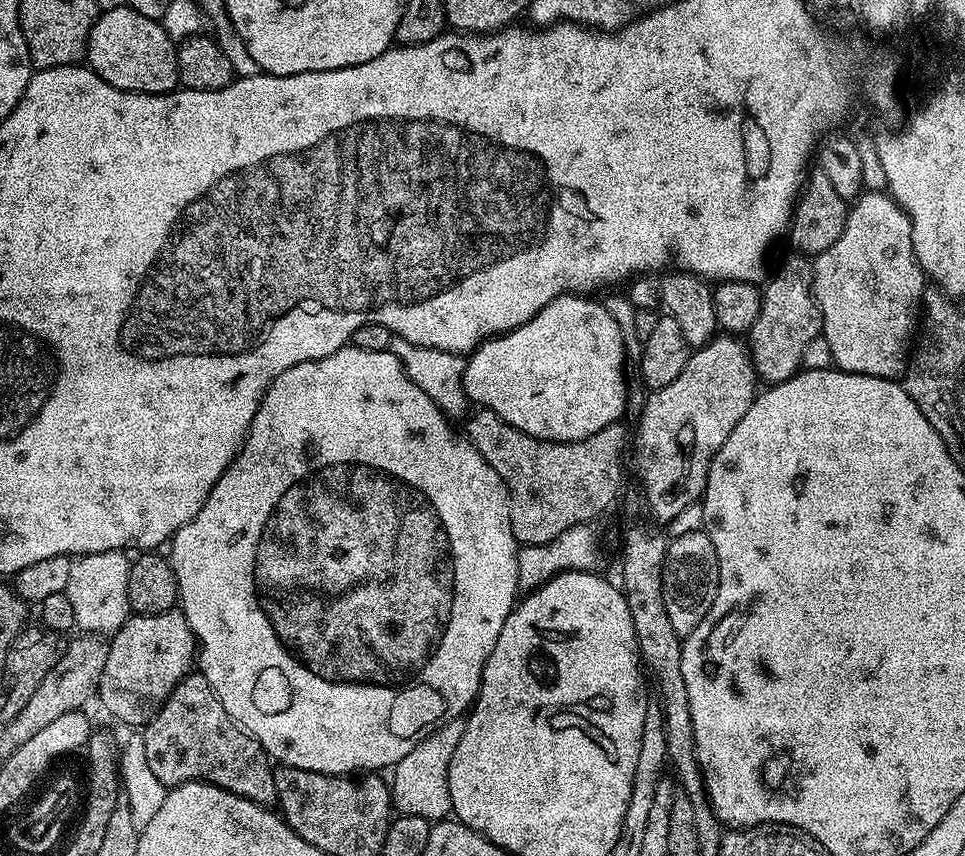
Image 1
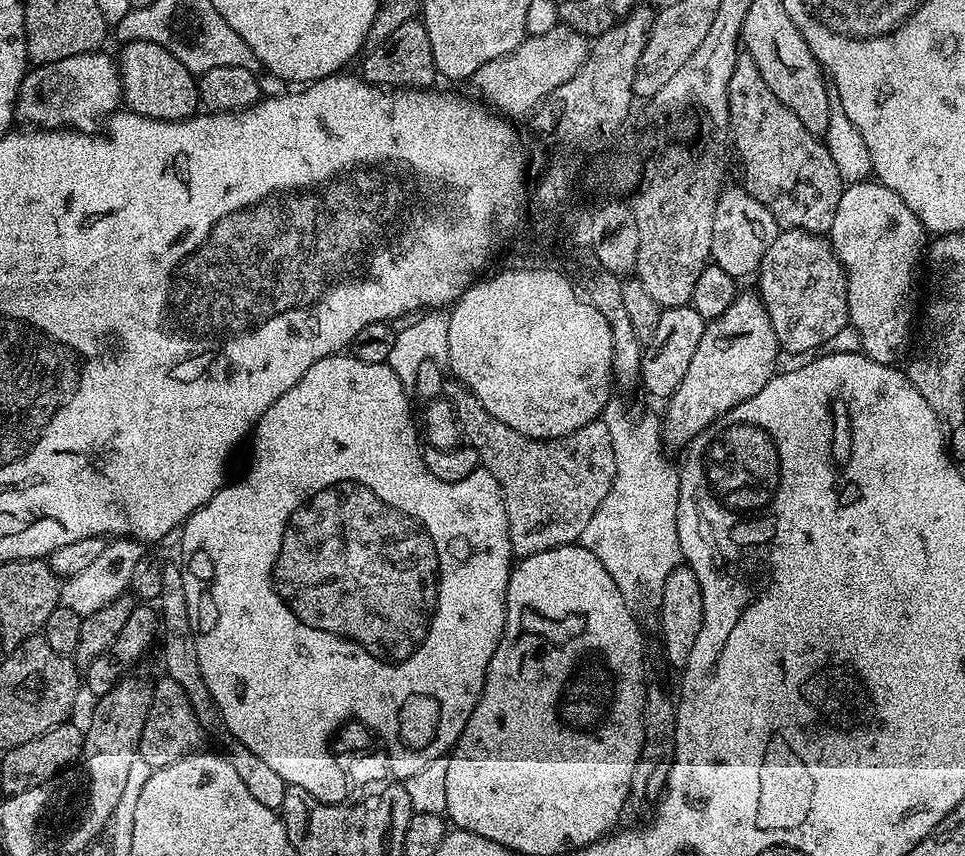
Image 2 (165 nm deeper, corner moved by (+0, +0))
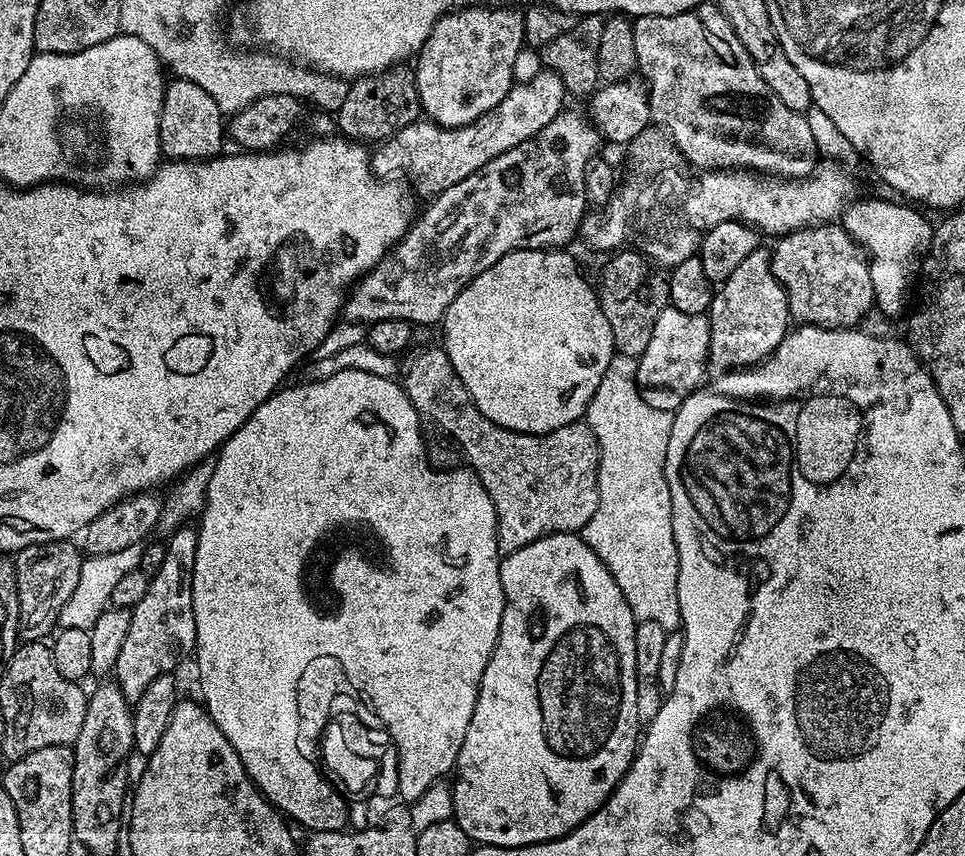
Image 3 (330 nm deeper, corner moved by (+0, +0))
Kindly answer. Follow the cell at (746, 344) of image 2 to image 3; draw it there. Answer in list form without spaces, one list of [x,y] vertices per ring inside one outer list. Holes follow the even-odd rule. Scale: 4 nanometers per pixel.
[[[767,247],[755,248],[734,269],[734,274],[730,274],[730,278],[726,278],[724,283],[715,289],[712,307],[708,309],[706,315],[710,322],[708,367],[713,373],[734,372],[761,364],[780,345],[782,338],[788,335],[790,331],[792,315],[786,298],[786,290],[772,273],[772,253]]]

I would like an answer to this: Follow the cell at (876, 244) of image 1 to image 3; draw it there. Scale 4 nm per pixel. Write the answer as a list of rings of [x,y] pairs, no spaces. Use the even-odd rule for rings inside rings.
[[[859,200],[845,207],[842,226],[859,242],[867,255],[870,282],[874,282],[875,307],[889,318],[903,317],[908,287],[915,276],[917,279],[921,275],[924,258],[932,244],[933,221],[928,221],[923,211],[904,202],[895,204],[892,200]]]

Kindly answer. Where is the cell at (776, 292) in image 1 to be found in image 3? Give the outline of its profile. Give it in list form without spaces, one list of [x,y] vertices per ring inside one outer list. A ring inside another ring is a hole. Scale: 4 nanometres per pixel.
[[[829,222],[827,224],[814,224],[811,228],[800,228],[797,232],[787,232],[786,235],[779,237],[773,244],[776,245],[771,245],[770,248],[772,253],[772,273],[774,274],[774,278],[778,278],[778,282],[786,290],[790,314],[792,315],[792,320],[795,321],[797,325],[813,324],[819,328],[855,328],[859,325],[864,315],[873,311],[876,303],[876,295],[874,294],[874,282],[870,282],[870,266],[868,265],[867,255],[864,249],[860,247],[859,242],[839,223]]]

